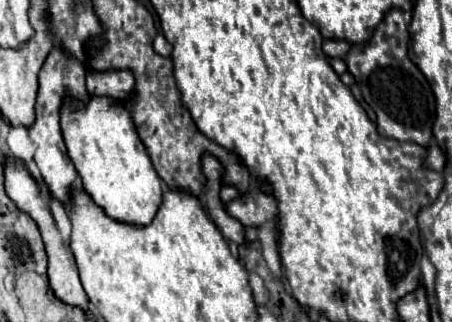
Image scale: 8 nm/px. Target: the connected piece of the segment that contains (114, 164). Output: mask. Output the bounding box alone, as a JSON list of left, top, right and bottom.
[61,96,163,224]

